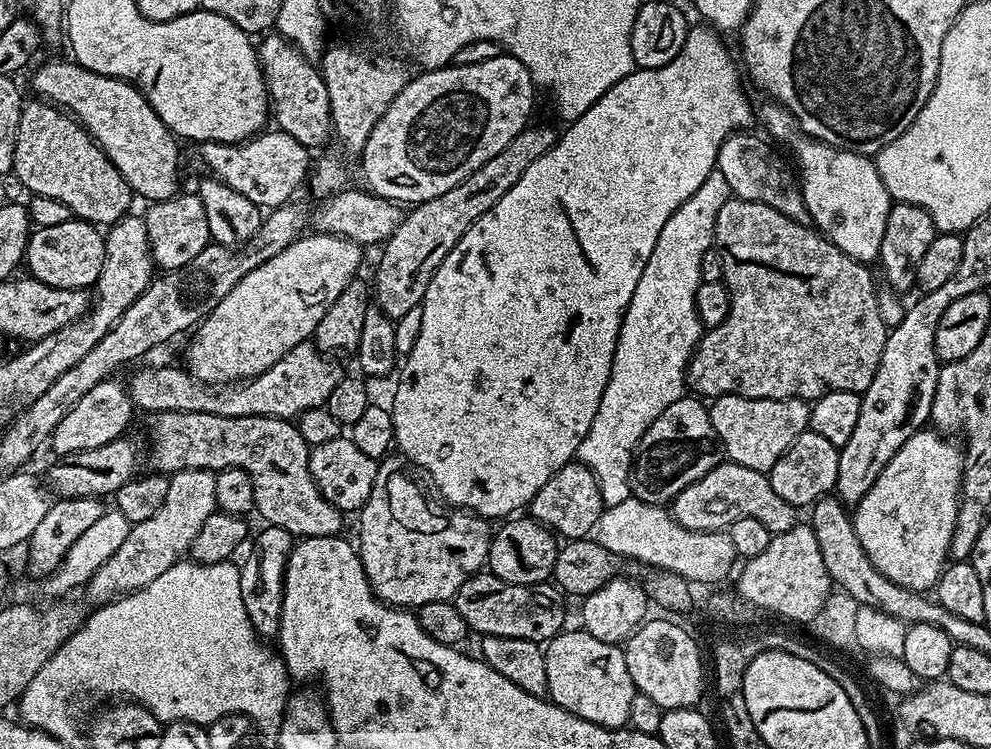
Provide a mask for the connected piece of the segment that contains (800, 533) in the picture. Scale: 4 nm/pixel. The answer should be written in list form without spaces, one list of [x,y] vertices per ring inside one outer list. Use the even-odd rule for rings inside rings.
[[[797,522],[790,530],[775,533],[766,550],[756,556],[756,562],[750,563],[752,566],[742,566],[746,569],[746,576],[741,576],[744,588],[742,589],[742,584],[734,584],[734,588],[753,609],[765,608],[766,611],[777,612],[788,620],[810,622],[822,611],[828,596],[834,591],[811,523]]]

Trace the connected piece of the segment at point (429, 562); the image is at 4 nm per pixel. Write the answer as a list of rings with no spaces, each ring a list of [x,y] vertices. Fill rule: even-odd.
[[[389,454],[379,461],[370,498],[358,513],[358,551],[360,567],[366,574],[369,589],[374,595],[389,606],[419,610],[426,603],[451,601],[462,582],[466,582],[485,567],[493,529],[488,528],[489,521],[485,517],[467,510],[452,510],[449,511],[449,516],[439,512],[428,501],[427,494],[420,489],[420,484],[412,477],[411,471],[413,469],[408,461],[399,454]]]

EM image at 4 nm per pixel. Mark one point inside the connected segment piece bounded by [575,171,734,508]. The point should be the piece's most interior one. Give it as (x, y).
(660, 332)

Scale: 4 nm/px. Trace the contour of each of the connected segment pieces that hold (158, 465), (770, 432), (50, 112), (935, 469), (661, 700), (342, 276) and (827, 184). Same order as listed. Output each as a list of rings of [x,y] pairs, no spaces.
[[[153,412],[147,417],[148,420],[148,440],[152,443],[152,453],[147,453],[146,460],[153,464],[151,466],[157,473],[171,474],[181,472],[182,470],[194,470],[195,468],[206,468],[210,472],[221,472],[223,468],[241,468],[246,470],[246,474],[250,474],[250,478],[254,482],[254,502],[256,503],[255,515],[260,515],[264,519],[265,525],[281,528],[286,530],[293,538],[303,538],[306,536],[338,536],[345,530],[344,520],[345,513],[339,508],[334,507],[330,502],[326,502],[326,498],[318,490],[318,486],[314,482],[314,478],[310,474],[310,462],[308,461],[308,453],[310,446],[302,438],[302,434],[296,428],[292,420],[279,420],[278,418],[270,418],[269,416],[239,416],[238,418],[230,418],[229,416],[219,416],[218,414],[202,414],[201,412]]]
[[[718,396],[710,404],[723,455],[731,463],[765,474],[803,432],[809,431],[809,409],[806,400],[755,400],[745,396]]]
[[[39,98],[29,99],[20,115],[12,172],[29,188],[29,193],[54,198],[65,204],[72,211],[73,217],[97,226],[117,224],[123,216],[129,215],[131,208],[128,207],[131,206],[132,200],[134,201],[132,187],[128,185],[126,178],[118,174],[114,162],[110,162],[110,158],[96,145],[92,135],[80,125],[79,120],[55,104]]]
[[[919,430],[908,438],[896,454],[878,474],[878,480],[854,508],[854,523],[862,550],[874,562],[874,566],[890,582],[911,592],[927,593],[935,589],[940,573],[949,559],[950,542],[954,538],[954,526],[960,505],[960,483],[964,473],[964,454],[959,443],[935,430]]]
[[[649,618],[624,641],[624,657],[626,670],[630,670],[630,678],[637,692],[646,694],[646,698],[654,698],[662,709],[691,708],[699,705],[700,695],[704,692],[704,660],[700,657],[700,648],[696,640],[680,624],[672,620],[655,620]]]
[[[316,232],[301,236],[290,246],[286,246],[286,250],[282,250],[282,254],[274,254],[274,258],[262,262],[262,266],[250,270],[250,274],[246,274],[246,278],[237,282],[234,290],[230,290],[230,294],[226,294],[226,298],[222,298],[222,302],[218,302],[218,306],[214,306],[214,310],[208,313],[191,333],[191,336],[193,335],[192,341],[188,344],[188,353],[184,356],[185,362],[183,361],[187,371],[207,384],[235,384],[241,380],[251,380],[253,376],[262,374],[270,366],[274,366],[274,362],[278,362],[286,353],[294,350],[294,346],[311,341],[318,322],[322,322],[322,314],[326,314],[326,310],[330,310],[334,298],[338,298],[338,294],[342,294],[342,290],[346,290],[348,283],[359,273],[356,271],[360,268],[360,252],[362,252],[361,245],[355,244],[352,240],[347,240],[341,236],[330,236],[326,232]]]
[[[768,102],[761,112],[759,109],[758,120],[759,123],[760,120],[764,123],[765,130],[769,132],[767,135],[777,145],[788,144],[789,150],[796,155],[795,167],[798,169],[800,190],[812,224],[820,235],[862,264],[871,265],[879,261],[882,234],[886,234],[886,218],[894,201],[886,186],[882,186],[882,178],[875,163],[863,152],[835,148],[807,136],[800,131],[800,125],[796,123],[790,110],[786,110],[781,104]]]

